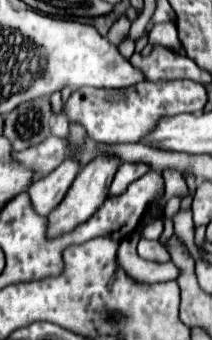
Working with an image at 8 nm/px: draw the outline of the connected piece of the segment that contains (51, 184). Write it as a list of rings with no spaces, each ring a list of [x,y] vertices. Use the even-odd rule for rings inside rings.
[[[70,155],[62,161],[62,165],[58,165],[58,169],[54,169],[50,175],[46,175],[28,189],[32,205],[40,215],[48,215],[64,199],[66,191],[78,175],[78,169],[80,163],[76,161],[76,157]]]

